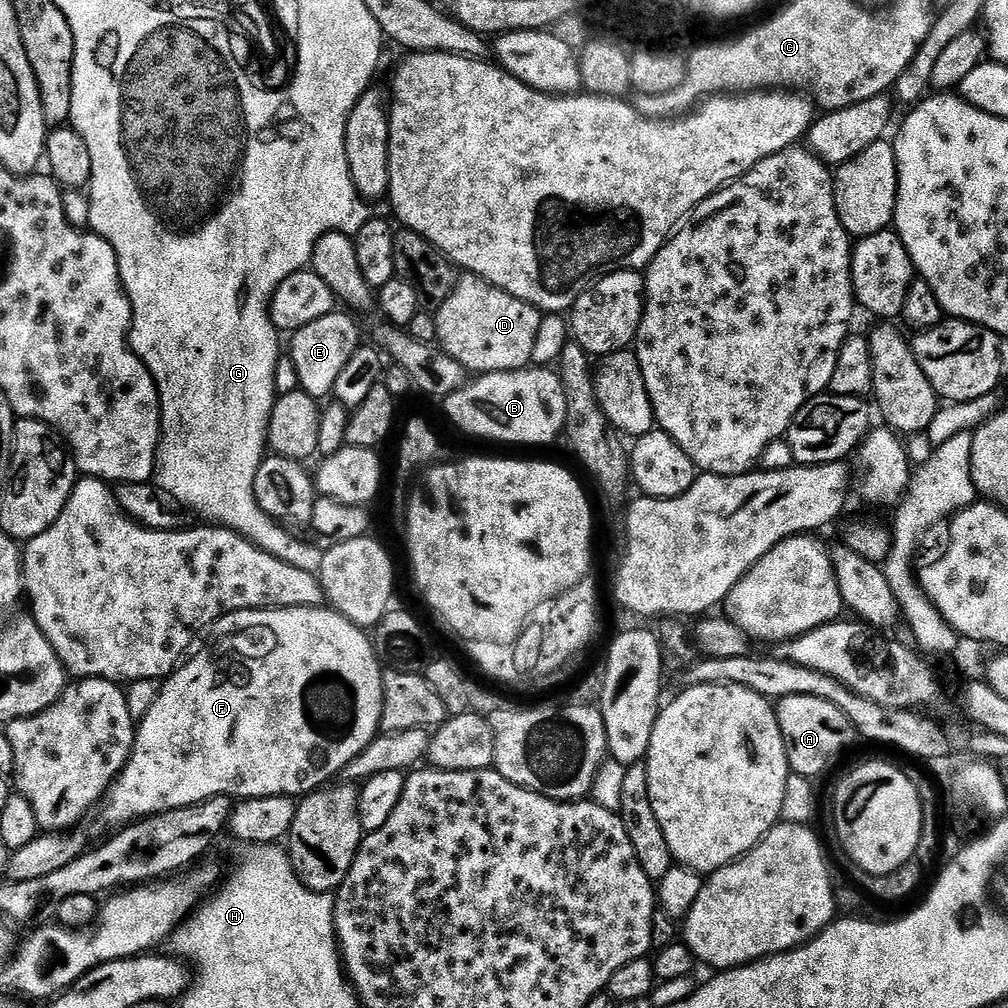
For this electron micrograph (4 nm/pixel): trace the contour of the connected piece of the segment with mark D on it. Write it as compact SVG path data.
M464 274L435 309L434 315L439 347L469 373L509 372L529 367L542 319L540 309L532 304L506 294L482 278Z

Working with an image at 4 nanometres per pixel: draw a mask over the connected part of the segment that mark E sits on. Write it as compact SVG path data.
M333 310L330 314L314 318L314 322L297 328L291 333L290 340L292 340L290 363L296 374L299 391L317 398L323 398L324 395L327 397L331 393L334 378L338 376L340 369L358 344L355 322L340 310Z

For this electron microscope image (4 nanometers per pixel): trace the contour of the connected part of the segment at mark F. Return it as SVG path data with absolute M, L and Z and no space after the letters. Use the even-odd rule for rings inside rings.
M305 606L302 608L255 608L241 612L227 612L223 618L216 621L214 631L216 633L209 638L208 645L201 652L193 651L177 667L176 671L160 684L160 692L154 698L154 702L145 710L144 717L135 725L136 740L132 743L132 752L128 755L128 761L117 773L115 780L109 785L108 791L88 812L83 823L71 830L45 831L43 834L37 835L36 839L30 841L26 846L15 849L8 858L7 875L11 879L46 878L46 874L54 874L54 870L62 870L62 866L66 866L66 862L74 862L74 858L87 852L93 841L103 837L109 830L116 830L121 826L142 820L146 816L156 816L159 812L169 812L175 808L197 804L215 796L235 798L237 801L266 798L267 796L303 797L307 793L316 791L317 788L325 787L331 781L328 780L331 776L338 775L343 768L345 771L351 765L353 758L367 744L376 739L380 732L380 719L382 718L384 679L382 665L376 659L376 652L372 648L371 639L366 635L365 629L352 624L347 618L340 616L328 606Z

